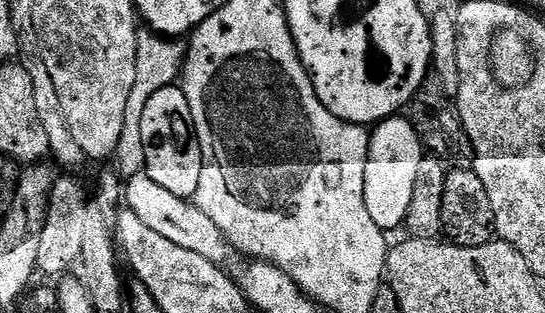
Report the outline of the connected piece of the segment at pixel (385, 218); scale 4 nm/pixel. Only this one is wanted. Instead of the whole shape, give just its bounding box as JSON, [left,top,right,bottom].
[364,114,424,230]

